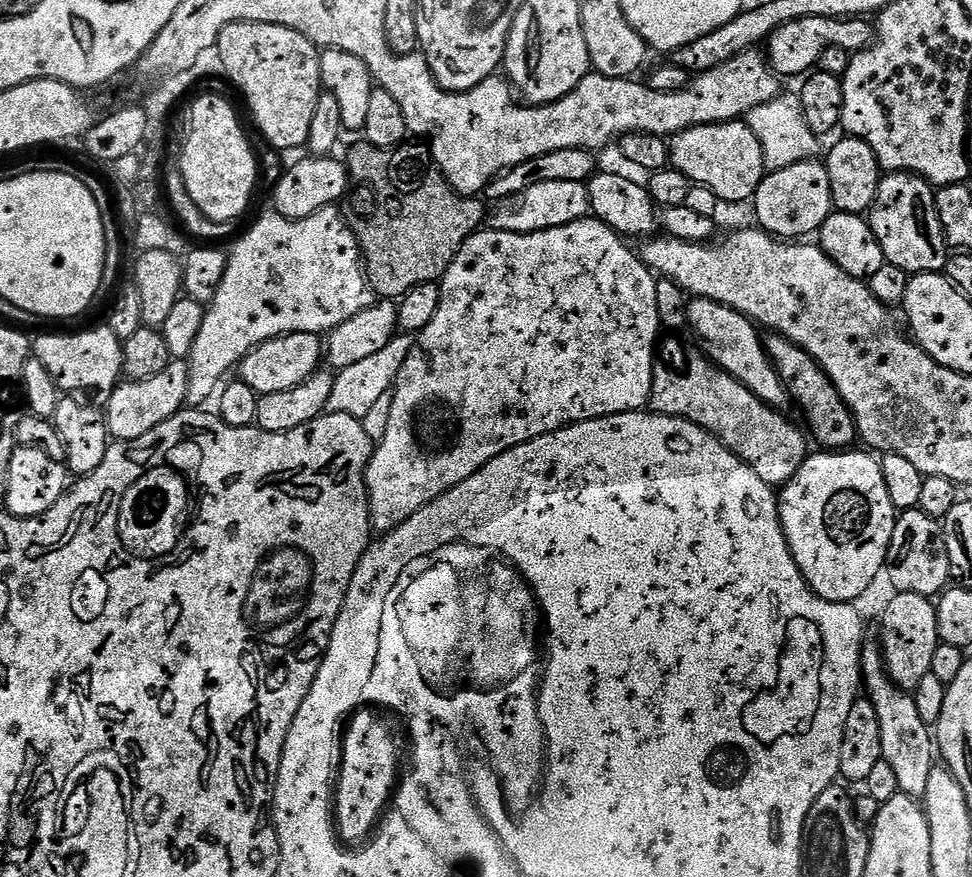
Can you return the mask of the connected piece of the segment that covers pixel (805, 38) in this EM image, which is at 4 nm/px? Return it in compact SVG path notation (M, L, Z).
M798 18L794 22L786 22L768 37L766 56L770 61L772 71L777 76L781 78L797 76L800 78L819 65L822 50L830 46L838 46L849 54L855 54L867 47L873 38L873 25L864 18L841 18L839 20L834 18Z

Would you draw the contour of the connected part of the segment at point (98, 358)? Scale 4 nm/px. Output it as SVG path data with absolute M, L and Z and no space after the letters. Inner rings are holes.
M107 326L88 328L85 332L52 332L34 340L35 359L42 362L46 374L50 374L57 389L64 394L111 392L122 380L123 353L122 341Z

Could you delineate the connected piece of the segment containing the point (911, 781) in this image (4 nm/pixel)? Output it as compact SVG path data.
M865 643L860 649L860 674L862 688L866 698L874 706L874 714L878 714L878 730L882 744L882 758L890 764L898 778L900 792L905 796L922 798L926 792L926 781L934 766L934 736L930 726L922 722L918 715L915 695L900 688L888 677L884 667L884 656L879 643Z

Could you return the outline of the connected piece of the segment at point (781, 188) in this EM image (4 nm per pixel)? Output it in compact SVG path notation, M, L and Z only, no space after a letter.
M816 158L769 171L764 181L756 187L756 194L752 197L751 204L756 211L756 224L769 236L777 237L784 242L796 242L801 238L811 237L808 235L811 232L812 235L819 233L822 222L826 222L826 218L834 211L830 194L830 176L826 174L823 163Z

